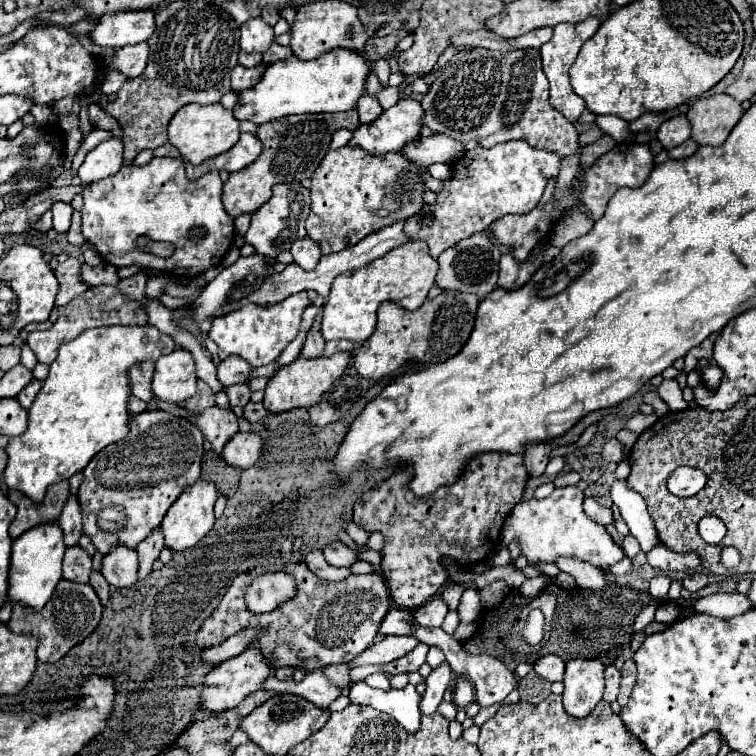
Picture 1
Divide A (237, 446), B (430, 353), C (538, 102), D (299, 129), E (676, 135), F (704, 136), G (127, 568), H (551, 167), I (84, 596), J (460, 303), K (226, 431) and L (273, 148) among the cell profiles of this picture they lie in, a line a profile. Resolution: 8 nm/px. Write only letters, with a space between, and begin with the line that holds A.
A
B J
C
D L
E
F
G
H
I
K

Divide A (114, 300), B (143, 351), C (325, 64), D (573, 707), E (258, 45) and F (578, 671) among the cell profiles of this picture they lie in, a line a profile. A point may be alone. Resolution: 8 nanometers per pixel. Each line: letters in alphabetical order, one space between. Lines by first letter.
A
B
C
D F
E

